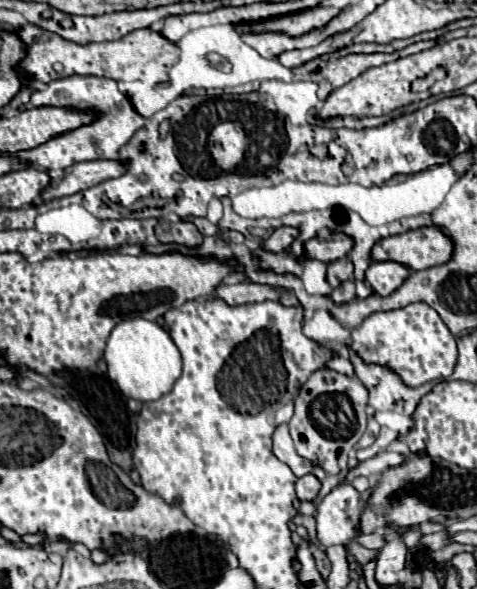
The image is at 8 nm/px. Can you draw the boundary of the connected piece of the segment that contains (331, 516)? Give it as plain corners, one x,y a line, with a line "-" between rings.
337,485
317,507
317,539
323,547
331,545
347,545
351,539
357,539
355,525
359,521
359,493
353,485

